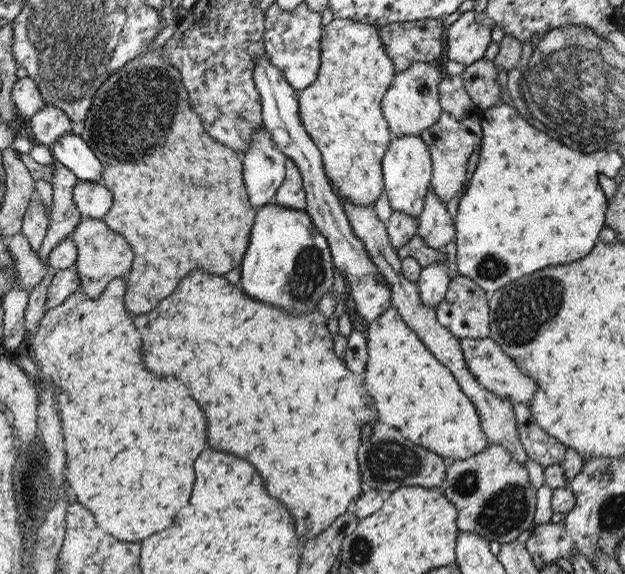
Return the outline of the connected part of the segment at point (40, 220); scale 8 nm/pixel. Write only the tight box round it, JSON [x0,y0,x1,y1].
[19,194,50,252]

